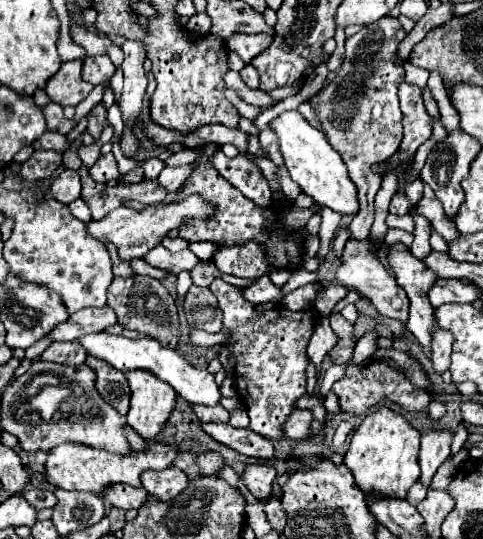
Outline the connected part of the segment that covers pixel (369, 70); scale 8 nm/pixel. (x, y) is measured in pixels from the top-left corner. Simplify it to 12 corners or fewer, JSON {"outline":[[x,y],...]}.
{"outline":[[394,16],[346,40],[338,78],[310,100],[358,188],[350,238],[368,238],[402,140]]}

